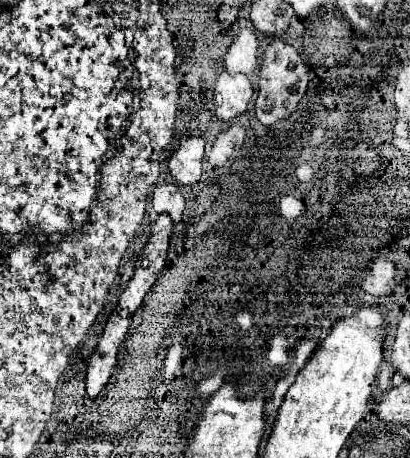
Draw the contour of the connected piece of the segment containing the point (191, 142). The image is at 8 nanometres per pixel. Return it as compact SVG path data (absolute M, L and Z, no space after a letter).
M187 137L179 151L169 159L169 171L179 185L195 185L201 179L201 163L205 157L205 141L201 137Z

